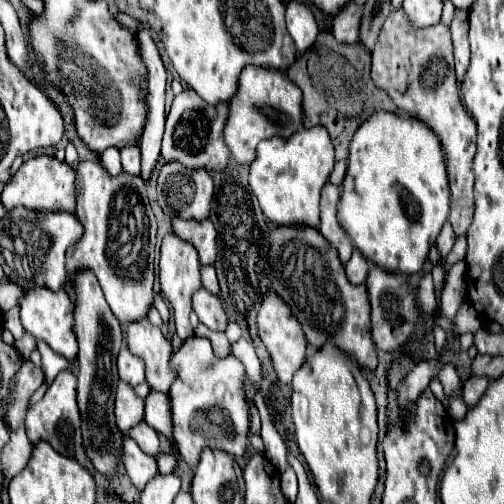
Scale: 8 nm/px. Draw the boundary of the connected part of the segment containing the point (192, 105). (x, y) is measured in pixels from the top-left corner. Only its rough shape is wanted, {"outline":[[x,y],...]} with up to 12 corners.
{"outline":[[181,91],[167,113],[163,159],[223,171],[229,105]]}

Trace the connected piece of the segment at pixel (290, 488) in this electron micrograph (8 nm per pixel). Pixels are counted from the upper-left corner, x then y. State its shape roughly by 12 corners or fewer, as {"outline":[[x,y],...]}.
{"outline":[[291,467],[281,473],[281,489],[289,501],[297,497],[297,477]]}

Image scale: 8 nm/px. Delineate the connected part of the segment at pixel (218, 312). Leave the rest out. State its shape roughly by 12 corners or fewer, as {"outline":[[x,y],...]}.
{"outline":[[207,289],[193,295],[193,311],[213,331],[225,331],[221,299]]}

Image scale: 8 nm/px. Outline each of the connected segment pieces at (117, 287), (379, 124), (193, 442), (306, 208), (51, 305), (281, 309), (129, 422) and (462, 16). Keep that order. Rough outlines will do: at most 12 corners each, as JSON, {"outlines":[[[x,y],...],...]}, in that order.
{"outlines":[[[81,161],[85,233],[67,283],[91,269],[125,329],[155,297],[157,223],[137,175]],[[377,111],[337,217],[365,259],[417,273],[449,217],[437,135]],[[189,337],[173,353],[175,449],[247,451],[245,367]],[[327,129],[265,139],[249,169],[273,225],[317,227]],[[25,289],[23,329],[75,361],[73,301],[65,289]],[[269,289],[259,337],[279,381],[305,361],[307,341],[293,311]],[[117,383],[115,421],[127,433],[143,421],[143,399]],[[455,11],[451,23],[455,71],[463,81],[469,69],[467,11]]]}

